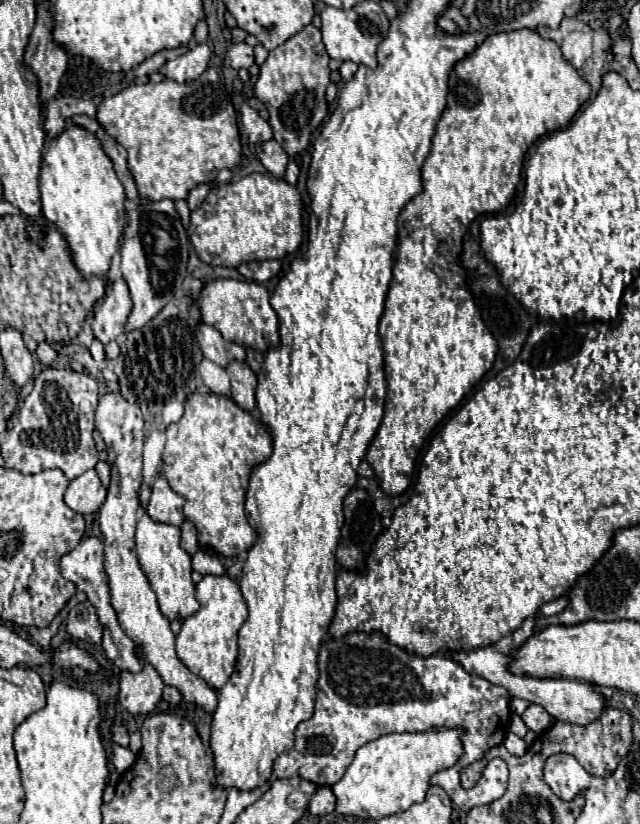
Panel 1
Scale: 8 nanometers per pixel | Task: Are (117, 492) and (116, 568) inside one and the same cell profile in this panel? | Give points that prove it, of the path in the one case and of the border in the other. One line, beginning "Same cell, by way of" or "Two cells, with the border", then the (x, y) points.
Same cell, by way of (116, 529)

